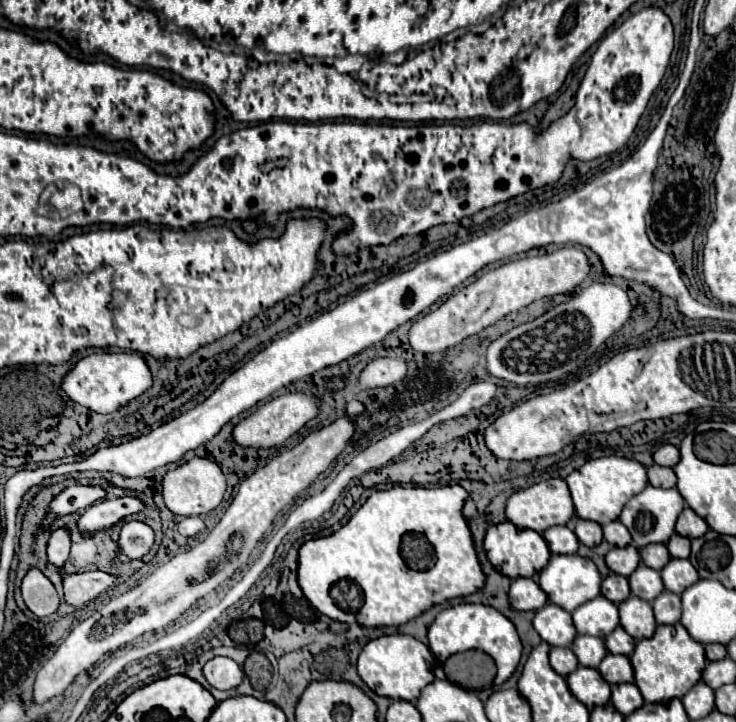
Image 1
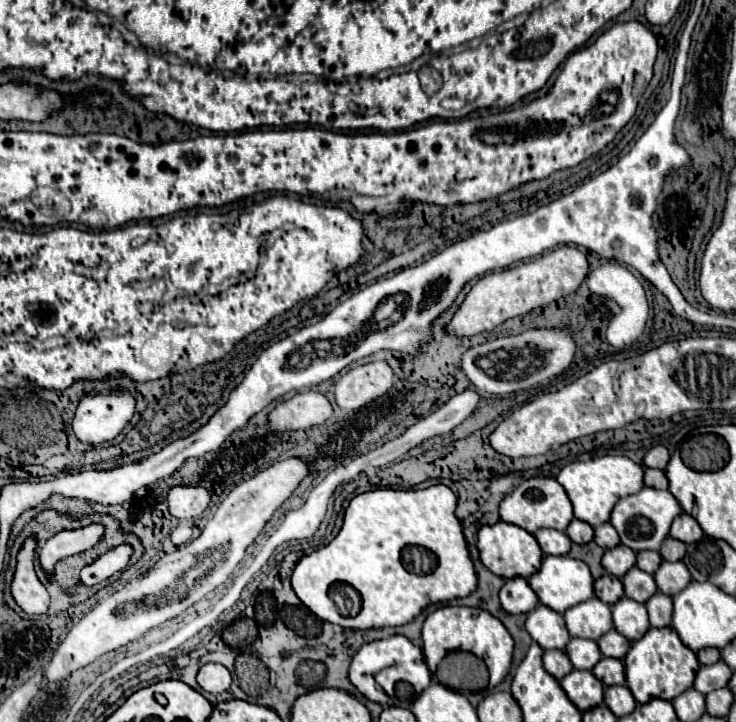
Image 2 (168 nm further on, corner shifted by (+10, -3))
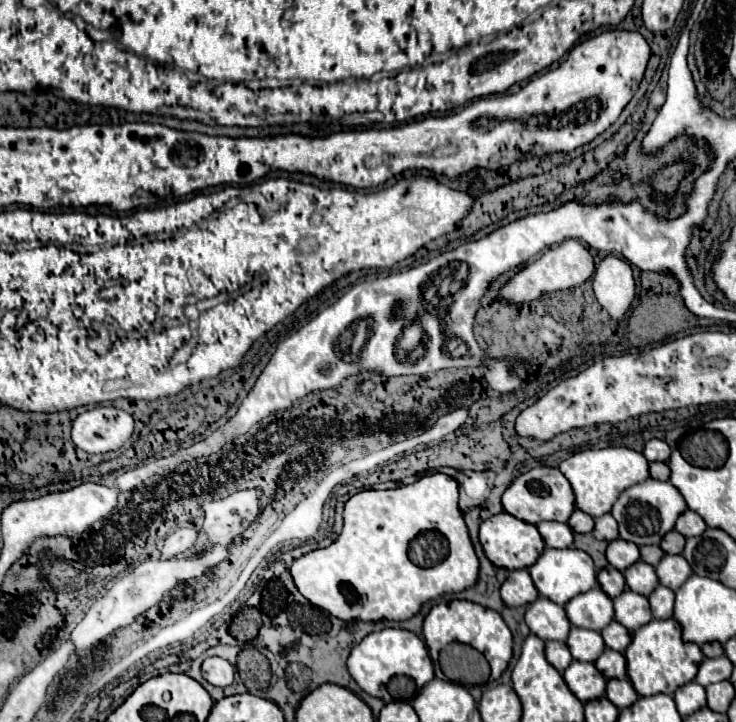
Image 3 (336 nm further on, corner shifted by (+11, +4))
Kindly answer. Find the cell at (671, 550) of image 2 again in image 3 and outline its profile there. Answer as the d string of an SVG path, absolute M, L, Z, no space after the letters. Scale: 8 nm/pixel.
M672 530L672 532L668 532L668 534L662 538L660 548L662 548L666 554L680 554L680 552L684 550L684 542L686 542L686 538L684 538L680 532Z

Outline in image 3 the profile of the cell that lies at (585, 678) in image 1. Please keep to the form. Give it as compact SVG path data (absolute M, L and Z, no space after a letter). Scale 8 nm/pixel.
M574 660L564 672L562 672L568 688L574 692L574 696L580 702L588 702L592 698L600 698L606 690L606 678L596 670L594 664L578 662Z

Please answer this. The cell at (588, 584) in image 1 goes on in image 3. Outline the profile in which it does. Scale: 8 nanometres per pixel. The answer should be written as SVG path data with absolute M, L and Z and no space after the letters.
M546 548L544 554L536 560L536 564L528 568L528 572L530 572L532 582L538 588L540 596L544 596L556 604L566 604L574 596L588 592L588 590L596 588L596 584L598 584L592 558L586 552L576 550L576 548L566 548L566 550Z

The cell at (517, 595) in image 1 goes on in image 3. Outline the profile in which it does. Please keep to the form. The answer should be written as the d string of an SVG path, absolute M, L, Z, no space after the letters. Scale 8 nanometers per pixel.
M512 570L502 584L500 594L508 606L526 606L538 598L538 590L530 580L528 570Z

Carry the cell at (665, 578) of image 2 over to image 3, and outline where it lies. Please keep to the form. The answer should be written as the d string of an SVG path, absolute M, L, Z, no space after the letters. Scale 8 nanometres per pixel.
M666 554L660 560L660 564L656 566L656 574L658 574L660 584L668 586L670 590L678 590L684 584L684 580L692 574L692 570L682 554L678 554L678 556Z

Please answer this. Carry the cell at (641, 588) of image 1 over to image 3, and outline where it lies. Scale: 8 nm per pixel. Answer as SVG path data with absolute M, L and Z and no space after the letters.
M638 560L630 568L626 568L624 578L626 578L628 588L642 596L648 596L658 586L658 576L654 572L654 566L650 566L642 560Z

